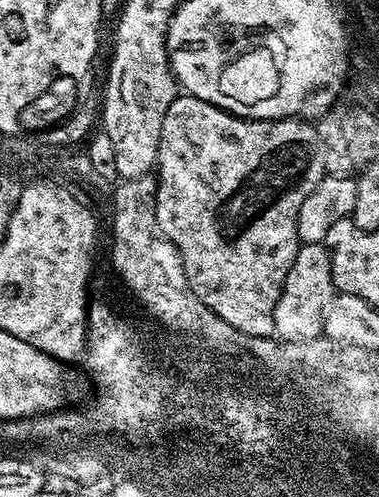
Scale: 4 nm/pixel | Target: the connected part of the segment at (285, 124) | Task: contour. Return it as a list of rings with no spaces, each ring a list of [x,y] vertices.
[[[179,93],[172,100],[168,112],[164,112],[164,124],[160,128],[160,144],[158,145],[158,164],[156,167],[156,179],[158,191],[156,192],[156,220],[157,229],[162,236],[171,241],[179,250],[183,258],[184,272],[187,273],[188,284],[192,292],[196,294],[216,314],[217,317],[247,338],[270,338],[274,334],[274,309],[276,300],[280,300],[280,292],[288,272],[298,255],[298,217],[301,205],[320,184],[320,180],[326,177],[326,149],[322,143],[322,136],[317,125],[303,120],[301,117],[276,118],[273,120],[255,120],[252,118],[237,118],[227,110],[222,110],[212,103],[206,102],[197,93]]]

